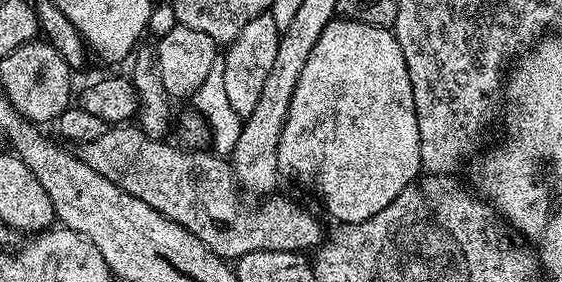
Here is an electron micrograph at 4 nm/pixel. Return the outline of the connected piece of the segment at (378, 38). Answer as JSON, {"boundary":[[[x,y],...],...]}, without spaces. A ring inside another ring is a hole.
{"boundary":[[[347,17],[332,19],[322,29],[322,35],[318,37],[318,45],[310,53],[306,65],[302,68],[302,77],[298,77],[298,85],[294,89],[294,97],[290,101],[290,113],[286,125],[282,129],[282,137],[278,137],[278,169],[286,180],[293,179],[300,187],[313,191],[320,198],[320,203],[336,218],[337,224],[361,223],[374,213],[382,213],[406,185],[413,183],[421,174],[420,165],[420,138],[418,137],[418,117],[414,109],[414,89],[410,85],[410,73],[406,65],[406,57],[398,45],[395,34],[389,28],[366,25],[362,21],[354,21]]]}

